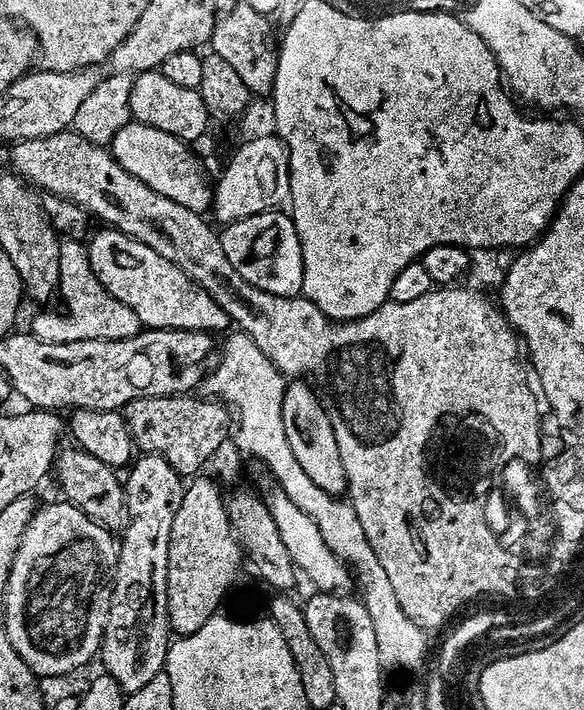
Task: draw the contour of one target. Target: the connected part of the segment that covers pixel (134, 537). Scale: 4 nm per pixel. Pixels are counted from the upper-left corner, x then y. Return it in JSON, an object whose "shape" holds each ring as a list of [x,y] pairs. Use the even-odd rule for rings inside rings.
{"shape":[[[145,453],[137,457],[133,464],[129,467],[128,476],[124,478],[124,497],[126,498],[128,523],[124,526],[120,541],[118,544],[117,561],[115,568],[115,582],[112,583],[111,592],[111,608],[110,614],[107,615],[107,624],[104,627],[103,642],[100,644],[100,651],[98,653],[99,659],[105,666],[103,668],[107,675],[110,675],[118,682],[121,689],[126,694],[134,693],[138,689],[146,686],[154,678],[155,674],[163,671],[167,665],[168,646],[172,641],[172,631],[169,626],[168,616],[168,568],[169,568],[169,544],[170,544],[170,531],[174,524],[174,514],[178,512],[178,507],[181,506],[182,498],[184,497],[185,485],[181,476],[167,463],[165,457],[161,454]]]}

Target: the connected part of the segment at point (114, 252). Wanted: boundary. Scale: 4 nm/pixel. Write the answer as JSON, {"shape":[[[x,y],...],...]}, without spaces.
{"shape":[[[111,226],[101,229],[86,244],[90,266],[104,289],[138,314],[145,329],[181,328],[217,334],[224,327],[229,327],[226,310],[222,310],[222,306],[218,306],[218,302],[214,302],[214,298],[210,298],[210,294],[195,284],[183,270],[162,258],[158,250],[150,250],[150,246],[117,232]]]}

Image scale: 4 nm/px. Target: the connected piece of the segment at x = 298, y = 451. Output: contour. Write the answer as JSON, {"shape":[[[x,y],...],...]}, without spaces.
{"shape":[[[292,378],[284,385],[282,426],[286,429],[286,442],[290,442],[290,450],[294,450],[298,466],[302,466],[314,486],[340,498],[345,495],[348,486],[342,470],[342,454],[338,454],[338,442],[334,442],[334,426],[328,417],[325,401],[308,382],[304,378]]]}

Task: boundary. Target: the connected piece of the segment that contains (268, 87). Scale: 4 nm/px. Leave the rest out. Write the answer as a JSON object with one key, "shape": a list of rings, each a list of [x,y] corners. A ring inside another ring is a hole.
{"shape":[[[236,2],[214,26],[210,41],[211,51],[235,69],[235,73],[242,78],[251,95],[256,98],[267,97],[274,86],[278,44],[275,39],[268,40],[272,36],[272,28],[274,29],[273,21],[265,13],[254,10],[254,6],[247,2]]]}

